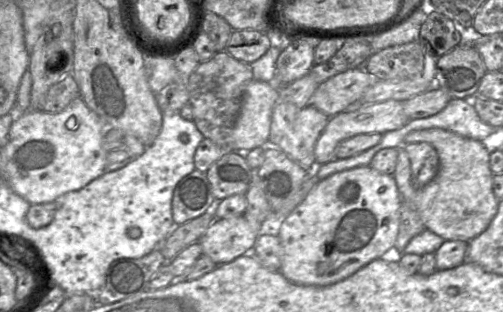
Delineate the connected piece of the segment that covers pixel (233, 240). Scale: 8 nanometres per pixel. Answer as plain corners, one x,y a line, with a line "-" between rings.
244,215
215,219
201,237
203,254
217,265
232,262
254,247
259,233
249,224

